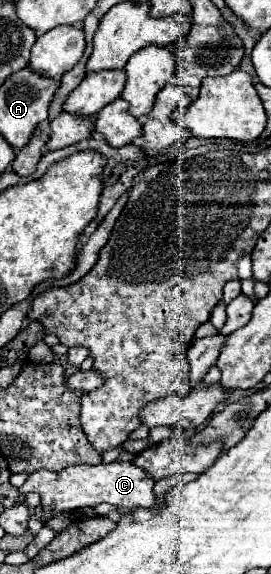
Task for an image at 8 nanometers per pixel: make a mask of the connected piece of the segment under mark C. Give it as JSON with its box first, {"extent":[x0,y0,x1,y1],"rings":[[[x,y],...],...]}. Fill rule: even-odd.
{"extent":[19,462,155,522],"rings":[[[111,462],[111,464],[79,464],[69,466],[61,472],[51,470],[37,470],[29,474],[25,484],[19,488],[21,494],[37,492],[41,496],[43,516],[41,522],[47,522],[55,518],[57,514],[79,510],[79,508],[95,508],[97,504],[113,504],[117,508],[153,508],[155,506],[155,494],[153,494],[153,480],[149,480],[149,474],[141,468],[137,468],[133,462]]]}

